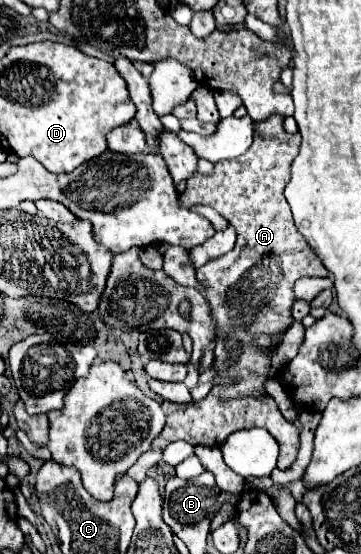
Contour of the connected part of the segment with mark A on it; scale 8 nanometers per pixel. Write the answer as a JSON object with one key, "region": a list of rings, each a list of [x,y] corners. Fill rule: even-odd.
{"region":[[[283,116],[255,122],[255,130],[255,140],[243,156],[217,162],[211,176],[195,174],[189,178],[189,184],[179,198],[179,204],[185,208],[191,204],[207,204],[215,210],[243,210],[231,212],[231,216],[243,216],[233,218],[243,224],[243,236],[237,236],[235,248],[215,264],[205,264],[197,270],[197,280],[203,284],[203,296],[211,306],[217,328],[213,360],[217,372],[213,378],[215,384],[201,402],[191,402],[167,416],[165,428],[155,440],[155,448],[175,440],[213,448],[221,446],[241,428],[267,428],[279,442],[277,468],[285,470],[295,462],[299,432],[293,422],[287,422],[281,416],[275,400],[263,390],[271,370],[269,352],[253,348],[253,340],[255,336],[265,334],[277,344],[277,336],[293,324],[291,306],[295,302],[295,280],[301,276],[329,276],[329,272],[297,232],[289,204],[283,196],[283,188],[291,178],[289,166],[299,152],[301,136],[283,130]]]}

